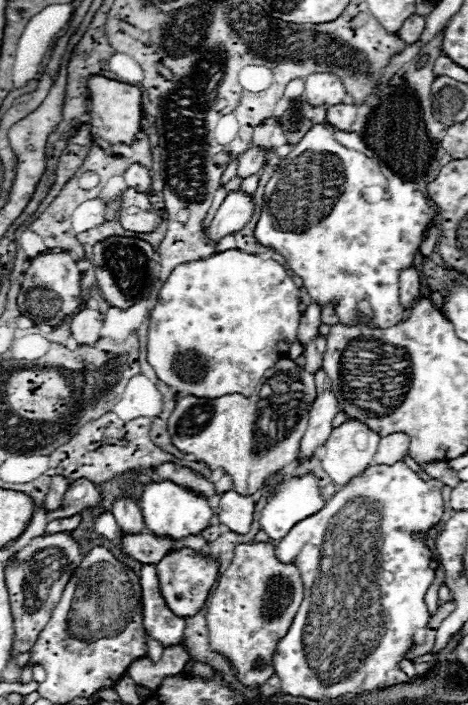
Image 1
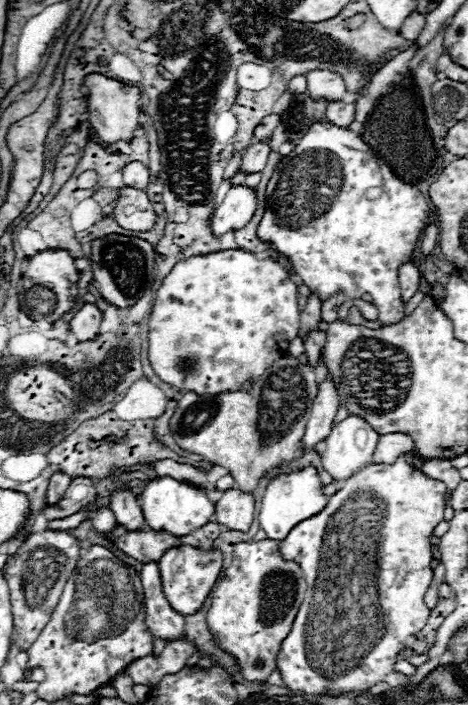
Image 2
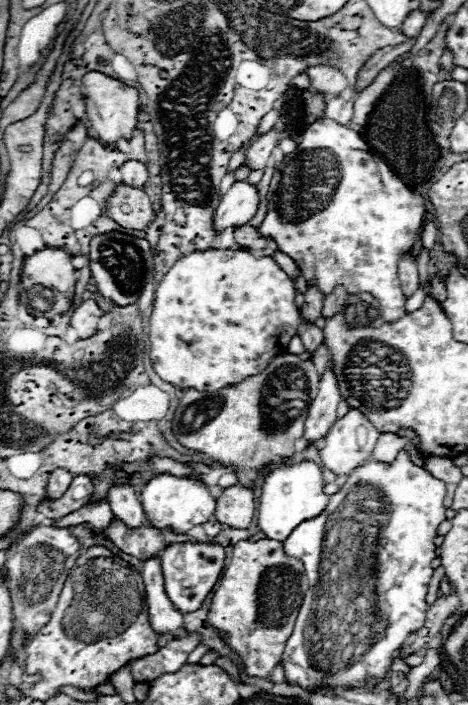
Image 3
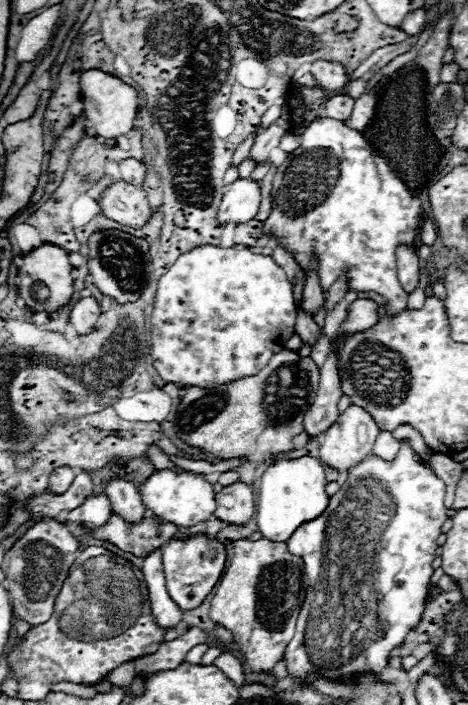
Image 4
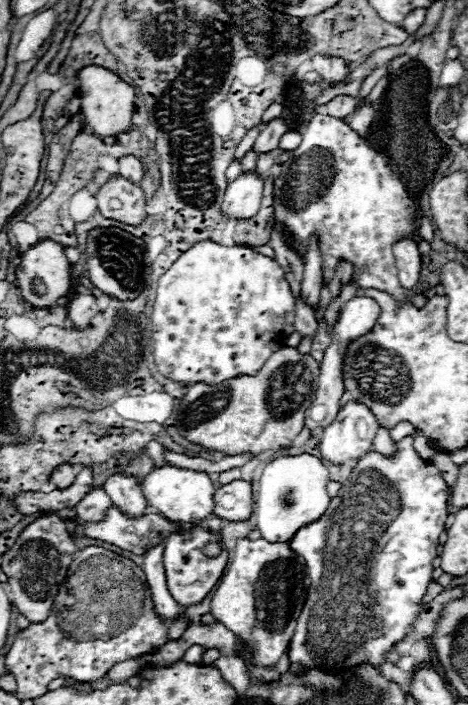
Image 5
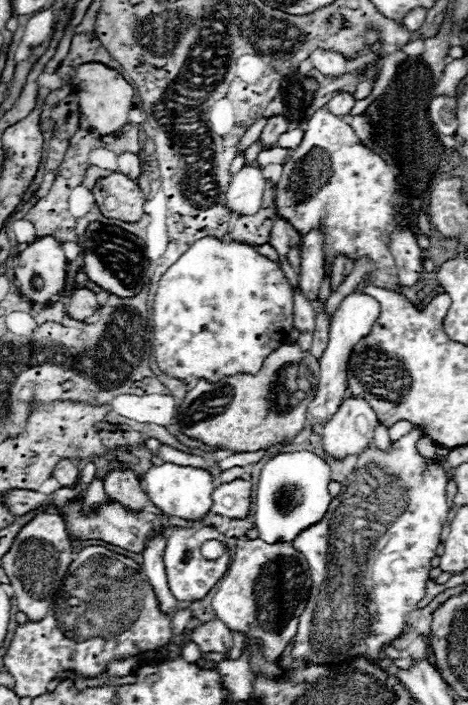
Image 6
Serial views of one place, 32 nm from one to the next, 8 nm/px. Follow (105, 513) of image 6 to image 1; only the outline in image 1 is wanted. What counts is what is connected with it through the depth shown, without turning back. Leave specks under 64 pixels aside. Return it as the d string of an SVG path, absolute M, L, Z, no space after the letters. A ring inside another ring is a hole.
M122 532L122 542L120 542L120 548L128 556L144 564L158 564L170 550L180 550L184 546L200 552L204 548L204 540L198 536L186 536L184 540L172 540L168 536L156 536L152 532L140 532L140 534Z

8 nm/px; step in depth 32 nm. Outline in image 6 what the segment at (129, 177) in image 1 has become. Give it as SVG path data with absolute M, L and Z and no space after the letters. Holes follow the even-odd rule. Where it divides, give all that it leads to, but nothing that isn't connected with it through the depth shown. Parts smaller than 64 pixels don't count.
M122 152L118 156L118 170L124 172L126 176L132 176L132 180L136 180L140 176L140 158L134 152Z

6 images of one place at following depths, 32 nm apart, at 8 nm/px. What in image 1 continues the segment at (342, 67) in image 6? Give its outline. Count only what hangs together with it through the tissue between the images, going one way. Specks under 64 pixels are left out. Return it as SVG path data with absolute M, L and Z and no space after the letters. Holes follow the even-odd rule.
M318 72L318 74L306 76L304 98L314 106L318 104L332 106L332 104L344 102L346 90L338 76L332 76L330 72Z

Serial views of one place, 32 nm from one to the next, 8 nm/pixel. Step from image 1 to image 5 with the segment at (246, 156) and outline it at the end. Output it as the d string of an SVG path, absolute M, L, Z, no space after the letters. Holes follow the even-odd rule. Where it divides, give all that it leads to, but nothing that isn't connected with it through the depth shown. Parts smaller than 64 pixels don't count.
M282 118L270 120L270 122L264 126L264 130L260 132L260 136L256 138L256 144L254 144L256 152L262 154L262 152L270 152L270 150L278 148L280 136L286 134L286 132L288 132L288 126L286 126L286 122L284 122Z

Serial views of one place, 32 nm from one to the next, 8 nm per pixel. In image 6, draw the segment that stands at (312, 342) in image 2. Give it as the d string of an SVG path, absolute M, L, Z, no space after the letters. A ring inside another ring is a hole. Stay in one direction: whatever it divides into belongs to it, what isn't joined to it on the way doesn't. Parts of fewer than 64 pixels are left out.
M292 288L292 300L294 300L294 308L292 308L292 314L294 314L294 326L298 330L314 330L314 314L312 314L312 308L308 304L308 298L302 294L300 288Z

